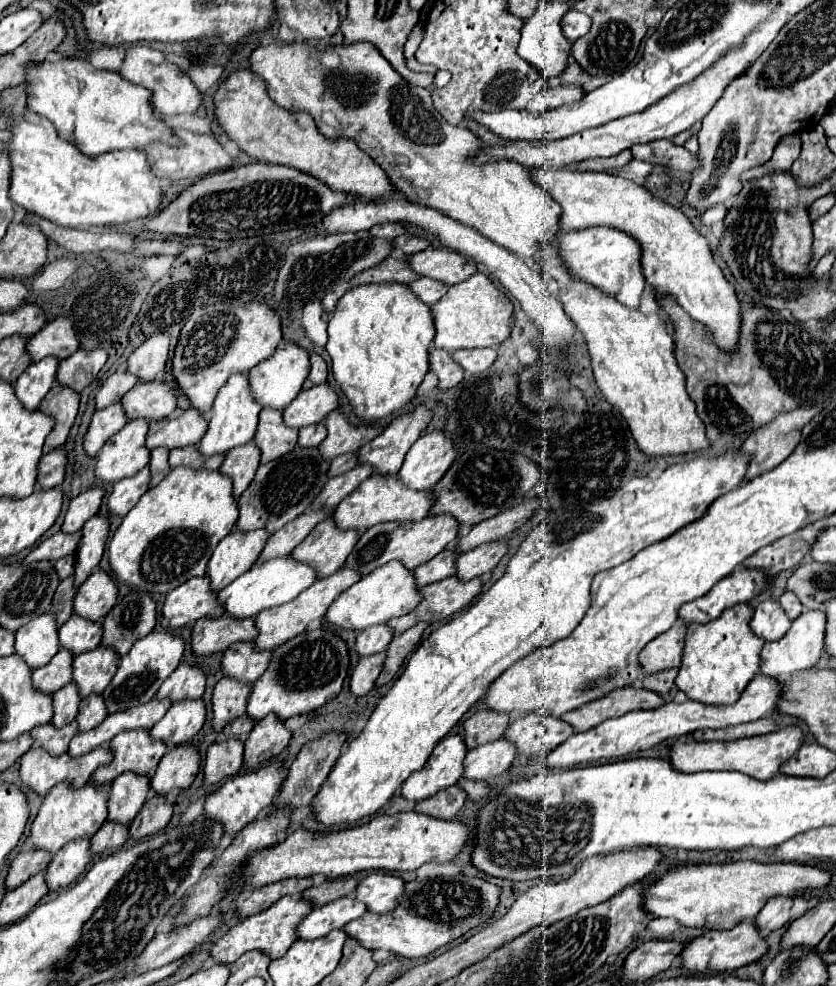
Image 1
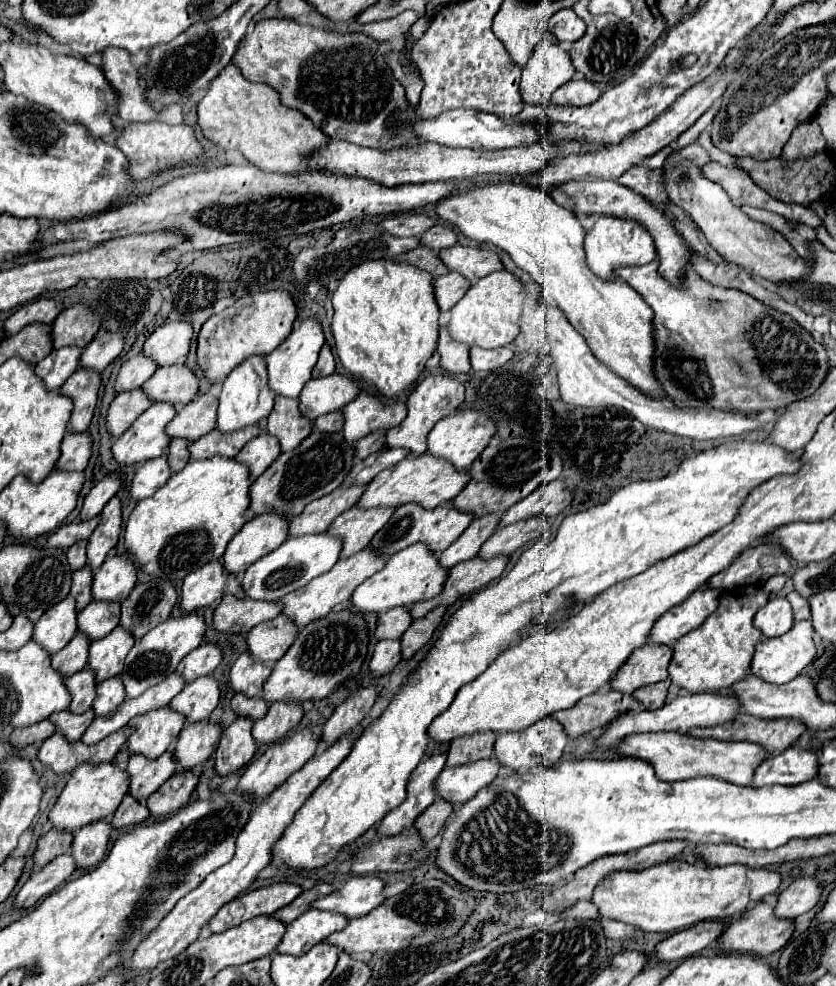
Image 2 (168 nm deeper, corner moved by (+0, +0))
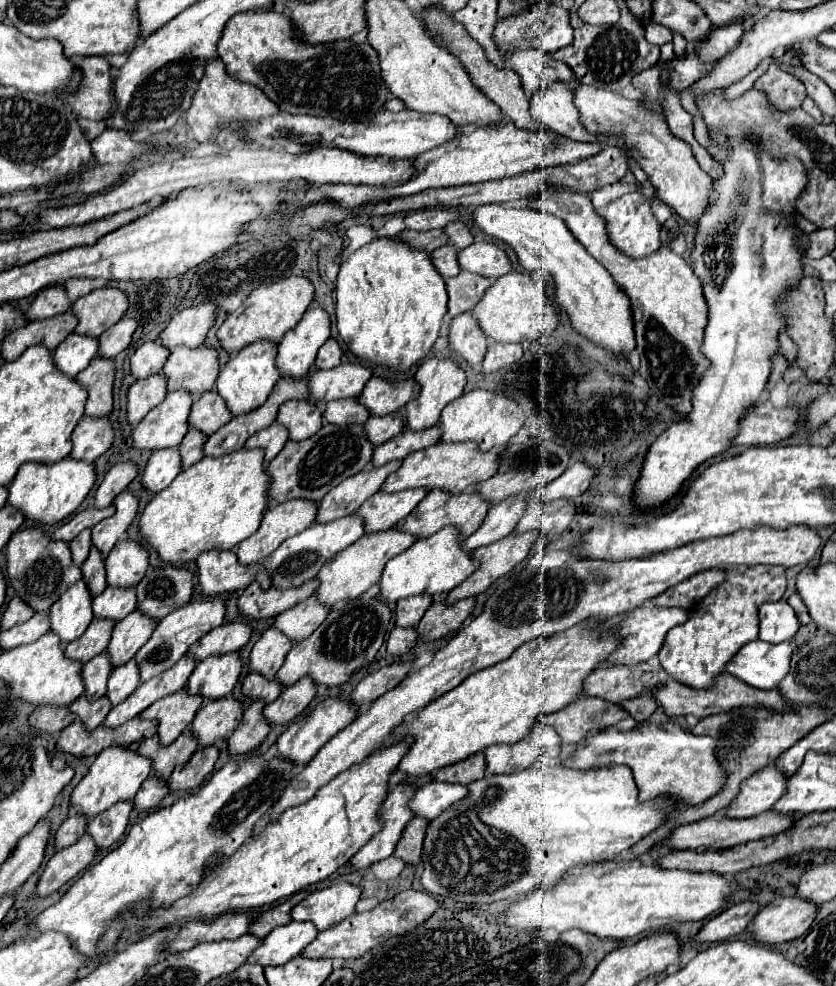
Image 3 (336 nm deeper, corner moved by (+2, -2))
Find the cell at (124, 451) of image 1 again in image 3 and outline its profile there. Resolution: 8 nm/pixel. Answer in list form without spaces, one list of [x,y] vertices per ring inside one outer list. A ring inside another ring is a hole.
[[[170,392],[162,404],[152,408],[142,422],[132,428],[132,448],[162,450],[176,448],[188,432],[192,398],[188,392]]]

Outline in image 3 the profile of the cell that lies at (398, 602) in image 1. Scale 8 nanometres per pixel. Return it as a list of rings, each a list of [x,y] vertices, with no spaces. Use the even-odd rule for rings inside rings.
[[[442,528],[440,532],[436,532],[430,538],[416,540],[408,550],[394,556],[386,564],[382,578],[378,582],[380,598],[384,602],[398,602],[398,600],[414,596],[414,594],[434,596],[434,594],[444,594],[444,592],[450,592],[452,588],[456,588],[476,570],[476,562],[472,560],[472,556],[468,552],[464,552],[460,548],[460,544],[462,544],[462,540],[460,540],[460,534],[456,532],[456,528]]]

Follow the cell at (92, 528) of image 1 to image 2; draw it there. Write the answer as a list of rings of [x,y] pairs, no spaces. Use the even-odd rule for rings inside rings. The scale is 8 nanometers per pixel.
[[[112,498],[102,510],[102,522],[88,538],[88,566],[92,570],[100,568],[106,554],[118,544],[122,532],[122,502],[120,498]]]

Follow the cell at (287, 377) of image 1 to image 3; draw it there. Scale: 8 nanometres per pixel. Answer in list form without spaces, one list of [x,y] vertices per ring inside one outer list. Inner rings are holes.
[[[310,306],[302,320],[278,342],[276,368],[282,378],[302,380],[316,360],[318,348],[330,338],[330,318],[324,308]]]

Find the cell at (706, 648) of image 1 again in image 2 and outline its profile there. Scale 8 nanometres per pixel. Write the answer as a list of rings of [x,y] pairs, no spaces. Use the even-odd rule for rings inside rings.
[[[746,586],[720,594],[718,608],[702,622],[700,628],[690,630],[672,646],[672,660],[668,674],[672,684],[686,688],[692,694],[718,692],[742,680],[750,670],[754,646],[760,642],[762,632],[754,628],[754,614],[768,602],[770,594],[760,586]]]

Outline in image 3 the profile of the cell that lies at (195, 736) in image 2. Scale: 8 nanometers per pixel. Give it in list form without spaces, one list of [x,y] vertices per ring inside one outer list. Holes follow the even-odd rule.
[[[222,698],[206,702],[192,722],[192,734],[200,748],[212,746],[218,740],[226,740],[242,720],[242,704],[234,698]]]

